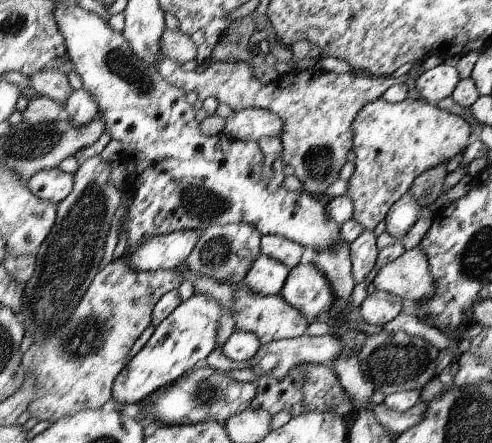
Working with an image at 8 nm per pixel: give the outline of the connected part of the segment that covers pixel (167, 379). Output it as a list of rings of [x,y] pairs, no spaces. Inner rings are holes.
[[[206,294],[192,295],[181,302],[168,318],[155,327],[154,333],[141,350],[131,358],[116,376],[112,384],[112,398],[116,404],[138,404],[180,378],[194,365],[206,359],[208,354],[217,348],[218,320],[222,316],[222,306],[218,300]]]

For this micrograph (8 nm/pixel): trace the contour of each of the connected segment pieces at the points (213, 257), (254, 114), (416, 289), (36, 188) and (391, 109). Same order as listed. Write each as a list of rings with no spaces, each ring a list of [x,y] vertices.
[[[237,222],[224,226],[211,226],[201,233],[194,250],[185,259],[186,266],[202,277],[220,284],[238,284],[242,282],[254,260],[260,256],[262,235],[251,224]]]
[[[249,107],[234,110],[225,120],[221,133],[228,138],[256,142],[262,136],[282,136],[284,120],[268,109]]]
[[[417,245],[383,265],[372,281],[376,291],[386,291],[412,302],[428,302],[434,296],[436,284],[426,256],[422,246]]]
[[[59,168],[54,170],[40,170],[28,180],[28,190],[40,197],[40,200],[48,200],[52,204],[58,204],[72,192],[74,175]]]
[[[406,97],[402,102],[397,102],[396,104],[392,104],[383,98],[374,99],[374,102],[370,102],[370,104],[366,104],[364,108],[360,109],[360,112],[356,114],[356,118],[354,118],[354,122],[352,122],[352,151],[356,155],[354,159],[354,173],[348,180],[348,190],[346,196],[352,199],[353,202],[353,219],[361,224],[366,230],[374,230],[382,220],[386,218],[388,211],[391,210],[391,206],[400,200],[404,194],[409,192],[409,188],[413,185],[414,180],[418,178],[421,174],[424,174],[426,170],[432,170],[432,168],[436,168],[438,164],[447,164],[452,158],[454,158],[458,154],[464,154],[464,151],[470,145],[471,137],[470,137],[470,124],[464,120],[463,117],[460,117],[456,114],[451,114],[445,109],[441,109],[438,105],[434,103],[430,103],[425,101],[424,99],[412,99]]]

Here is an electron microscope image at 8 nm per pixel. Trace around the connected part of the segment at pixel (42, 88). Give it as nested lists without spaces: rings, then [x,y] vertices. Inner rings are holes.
[[[42,69],[42,72],[34,74],[25,86],[34,88],[36,92],[50,97],[54,102],[60,102],[64,107],[73,91],[69,79],[63,70]]]

